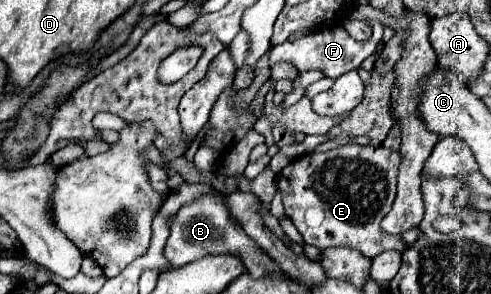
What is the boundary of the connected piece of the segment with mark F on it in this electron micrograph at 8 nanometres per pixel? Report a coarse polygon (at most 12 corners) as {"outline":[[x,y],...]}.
{"outline":[[366,20],[372,38],[356,42],[326,28],[272,48],[270,64],[292,62],[338,78],[375,52],[384,26]]}

